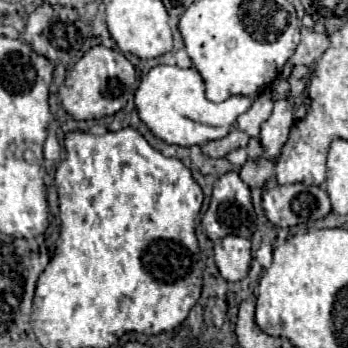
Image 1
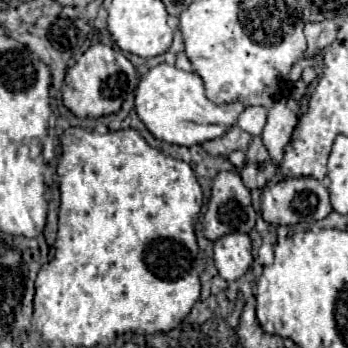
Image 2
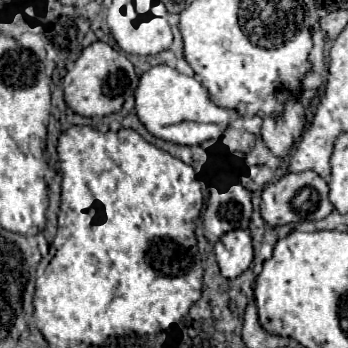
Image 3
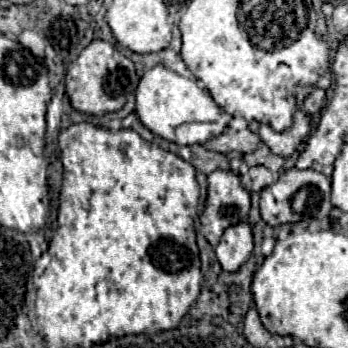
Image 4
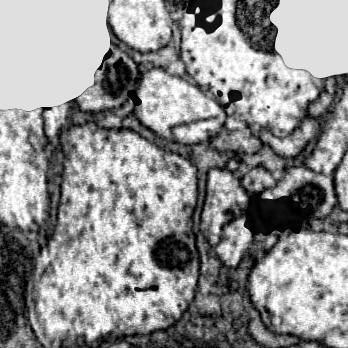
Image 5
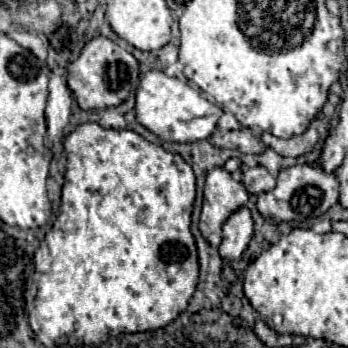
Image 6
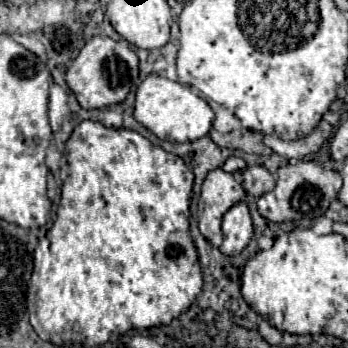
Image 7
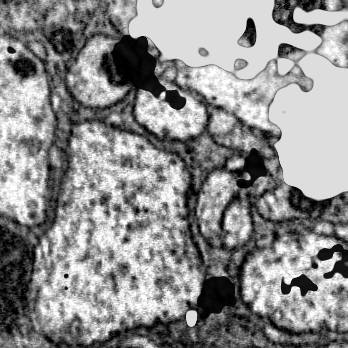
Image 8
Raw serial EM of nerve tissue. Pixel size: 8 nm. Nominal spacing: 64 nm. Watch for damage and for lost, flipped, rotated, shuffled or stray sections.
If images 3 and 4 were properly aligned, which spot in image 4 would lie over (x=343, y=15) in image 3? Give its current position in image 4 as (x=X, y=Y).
(x=343, y=15)

